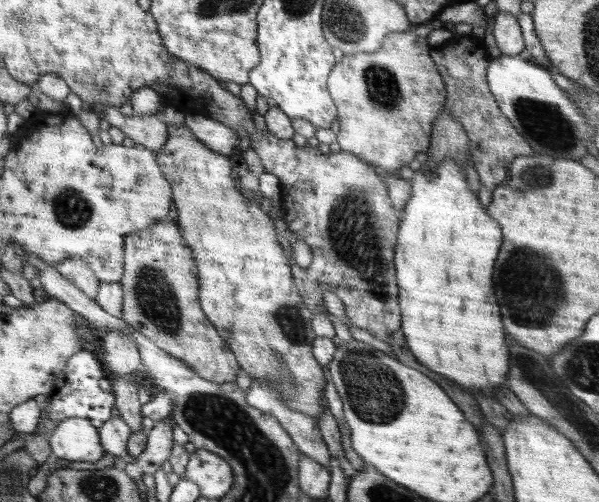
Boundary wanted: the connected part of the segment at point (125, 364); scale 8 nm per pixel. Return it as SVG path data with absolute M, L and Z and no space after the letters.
M122 330L102 333L102 357L99 358L106 377L136 376L140 354L135 341Z

